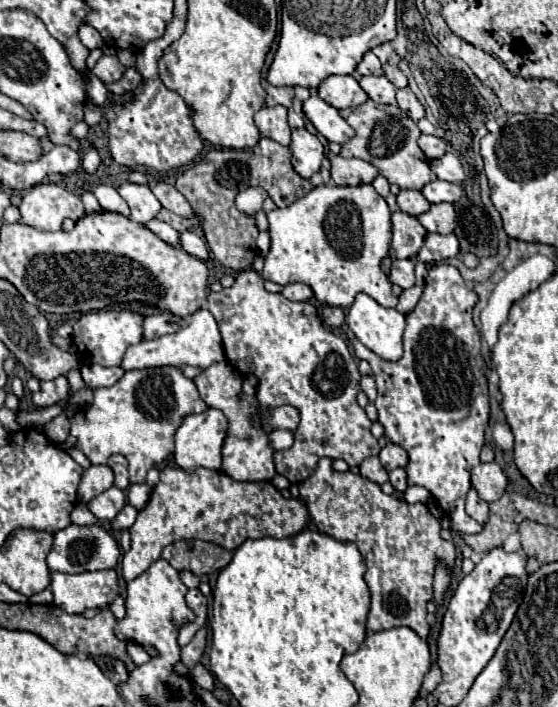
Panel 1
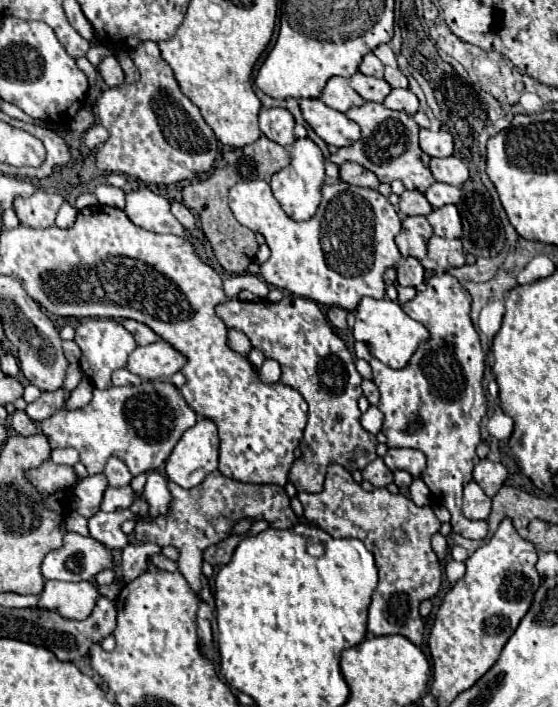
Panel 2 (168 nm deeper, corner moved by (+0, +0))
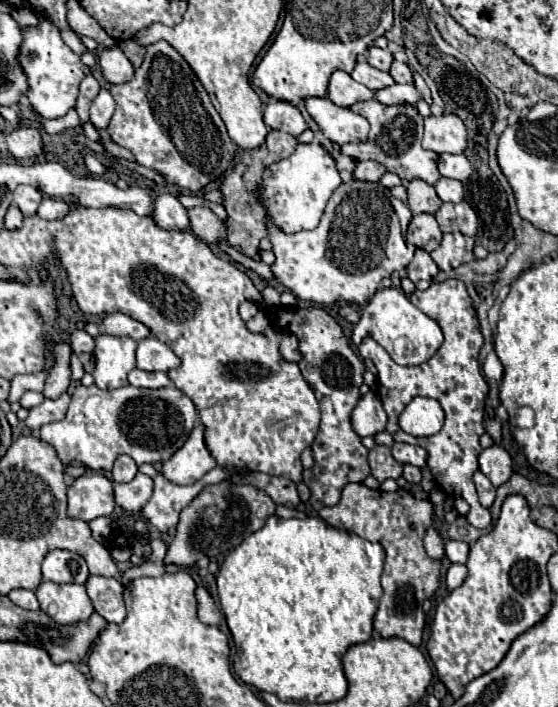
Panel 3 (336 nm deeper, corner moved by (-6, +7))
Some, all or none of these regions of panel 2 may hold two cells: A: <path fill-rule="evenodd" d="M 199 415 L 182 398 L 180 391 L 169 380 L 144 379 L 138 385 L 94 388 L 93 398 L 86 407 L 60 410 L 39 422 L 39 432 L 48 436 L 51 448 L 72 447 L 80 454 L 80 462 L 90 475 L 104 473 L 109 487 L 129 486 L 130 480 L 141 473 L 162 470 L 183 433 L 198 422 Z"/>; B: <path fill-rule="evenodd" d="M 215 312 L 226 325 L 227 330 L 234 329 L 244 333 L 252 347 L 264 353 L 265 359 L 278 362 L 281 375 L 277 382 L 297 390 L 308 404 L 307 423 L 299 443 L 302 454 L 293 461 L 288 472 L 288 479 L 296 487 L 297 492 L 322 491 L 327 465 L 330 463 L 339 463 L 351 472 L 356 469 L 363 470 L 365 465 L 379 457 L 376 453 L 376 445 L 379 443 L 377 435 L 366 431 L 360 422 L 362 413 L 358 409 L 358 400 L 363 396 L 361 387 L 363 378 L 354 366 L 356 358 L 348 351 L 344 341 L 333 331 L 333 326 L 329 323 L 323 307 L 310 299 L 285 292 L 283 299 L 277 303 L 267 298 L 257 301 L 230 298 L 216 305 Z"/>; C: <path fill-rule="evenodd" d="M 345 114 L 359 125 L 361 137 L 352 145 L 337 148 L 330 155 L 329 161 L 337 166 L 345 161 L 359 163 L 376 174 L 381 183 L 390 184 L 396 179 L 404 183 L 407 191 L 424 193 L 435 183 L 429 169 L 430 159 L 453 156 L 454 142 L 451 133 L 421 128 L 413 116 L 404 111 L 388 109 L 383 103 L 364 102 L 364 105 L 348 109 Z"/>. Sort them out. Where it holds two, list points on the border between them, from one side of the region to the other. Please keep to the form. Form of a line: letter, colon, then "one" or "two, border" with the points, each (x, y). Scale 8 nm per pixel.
A: two, border (103, 471), (105, 462), (113, 455), (117, 456), (124, 463), (133, 476)
B: one
C: two, border (421, 128), (418, 132), (418, 144), (431, 157)

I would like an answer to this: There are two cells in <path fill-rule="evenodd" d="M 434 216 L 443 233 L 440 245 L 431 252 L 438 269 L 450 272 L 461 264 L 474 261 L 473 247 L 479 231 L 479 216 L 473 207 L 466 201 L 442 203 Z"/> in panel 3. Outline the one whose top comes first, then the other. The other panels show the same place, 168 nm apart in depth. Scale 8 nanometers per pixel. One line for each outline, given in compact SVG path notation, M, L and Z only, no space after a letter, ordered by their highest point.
M466 201L459 204L442 203L434 216L442 233L460 232L464 236L477 237L479 216Z
M460 232L443 233L440 245L431 252L431 256L440 271L450 272L458 269L461 264L475 260L473 254L475 245L473 237L464 236Z

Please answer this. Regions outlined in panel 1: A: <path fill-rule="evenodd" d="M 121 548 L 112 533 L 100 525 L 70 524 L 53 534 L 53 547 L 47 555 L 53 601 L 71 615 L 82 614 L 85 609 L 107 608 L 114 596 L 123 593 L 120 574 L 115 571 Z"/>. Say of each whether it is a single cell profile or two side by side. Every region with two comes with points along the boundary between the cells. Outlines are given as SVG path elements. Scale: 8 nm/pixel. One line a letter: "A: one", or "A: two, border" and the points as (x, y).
A: two, border (113, 570), (105, 569), (76, 573), (51, 572)

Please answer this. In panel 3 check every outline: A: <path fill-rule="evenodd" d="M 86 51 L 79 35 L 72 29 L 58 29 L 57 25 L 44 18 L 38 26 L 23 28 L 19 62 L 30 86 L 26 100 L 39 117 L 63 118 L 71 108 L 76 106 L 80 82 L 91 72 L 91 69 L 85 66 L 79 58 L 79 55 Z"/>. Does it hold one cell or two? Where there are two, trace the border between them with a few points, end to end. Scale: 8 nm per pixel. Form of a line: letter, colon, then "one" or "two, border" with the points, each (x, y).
A: two, border (59, 29), (61, 39), (78, 55)

